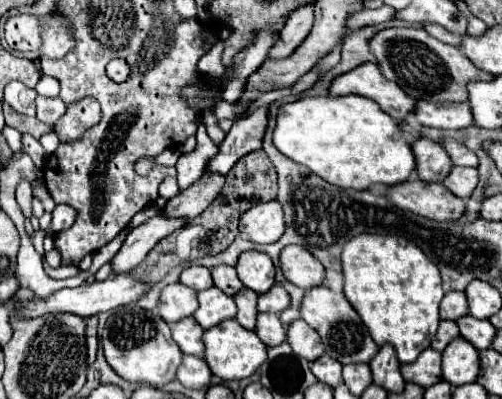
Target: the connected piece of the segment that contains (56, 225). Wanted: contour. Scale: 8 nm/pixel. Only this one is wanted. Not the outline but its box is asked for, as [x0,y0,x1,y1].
[51,205,75,233]

